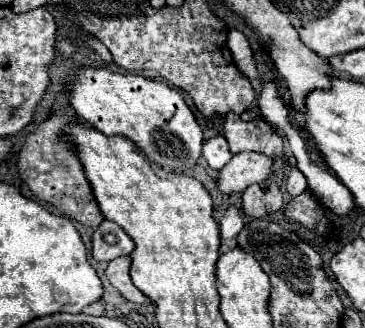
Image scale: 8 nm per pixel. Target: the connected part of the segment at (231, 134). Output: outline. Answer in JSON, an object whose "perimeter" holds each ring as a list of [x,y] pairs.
{"perimeter":[[[232,113],[224,117],[224,137],[230,145],[232,153],[240,151],[258,151],[266,153],[268,157],[284,155],[284,141],[282,137],[264,121],[242,121],[240,115]]]}

